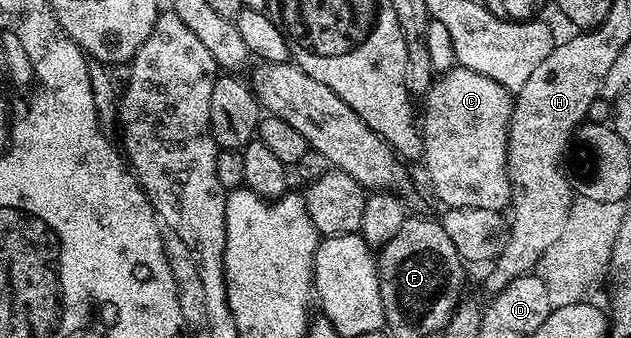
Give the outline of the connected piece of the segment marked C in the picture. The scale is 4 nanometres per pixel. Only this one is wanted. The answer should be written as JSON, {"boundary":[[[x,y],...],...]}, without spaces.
{"boundary":[[[454,66],[434,79],[423,101],[425,117],[419,120],[423,165],[444,207],[508,209],[512,194],[508,176],[509,123],[514,101],[511,92],[485,74]]]}

